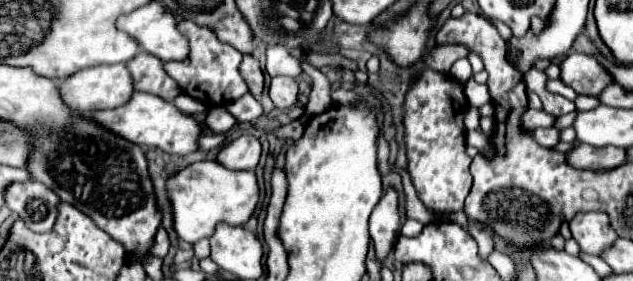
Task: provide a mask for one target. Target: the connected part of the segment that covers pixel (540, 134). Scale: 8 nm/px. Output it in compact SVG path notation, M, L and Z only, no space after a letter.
M532 128L530 136L534 136L534 140L538 140L538 144L550 148L550 146L558 144L560 132L556 128Z

